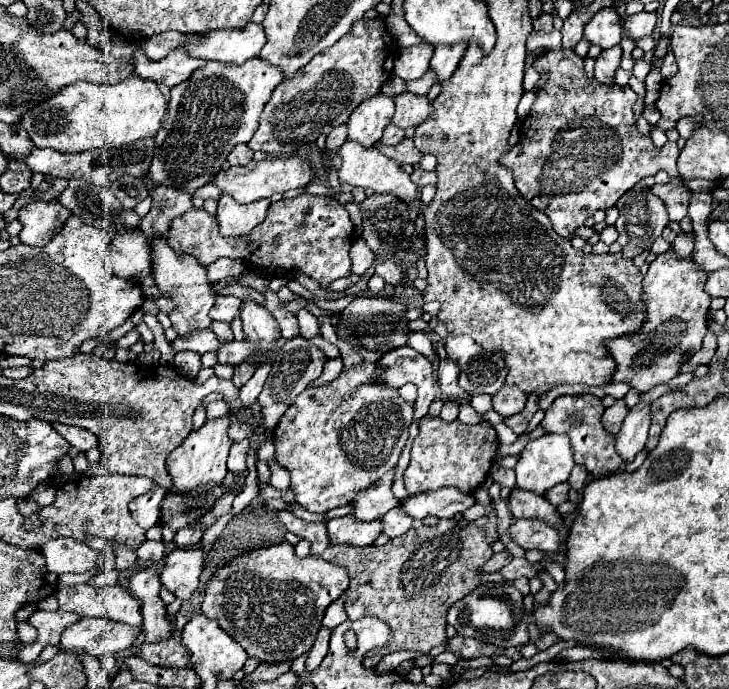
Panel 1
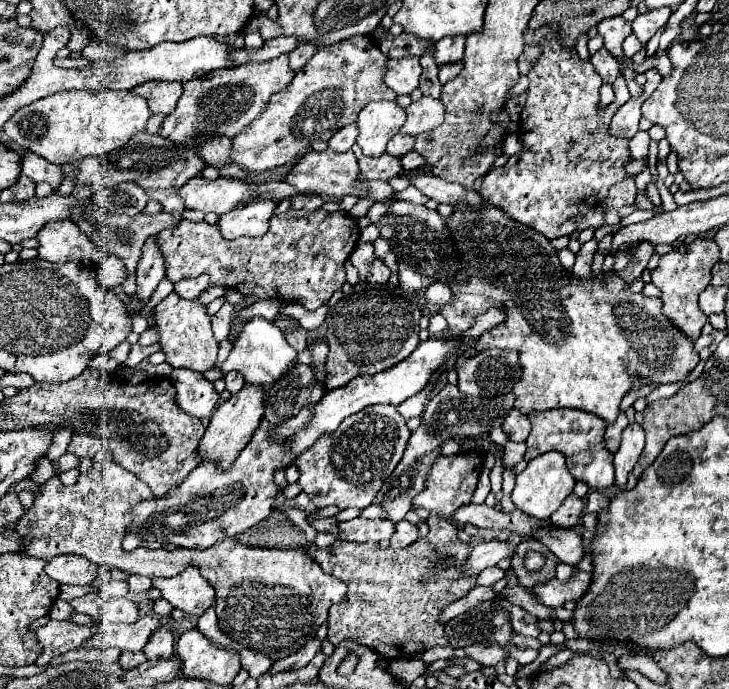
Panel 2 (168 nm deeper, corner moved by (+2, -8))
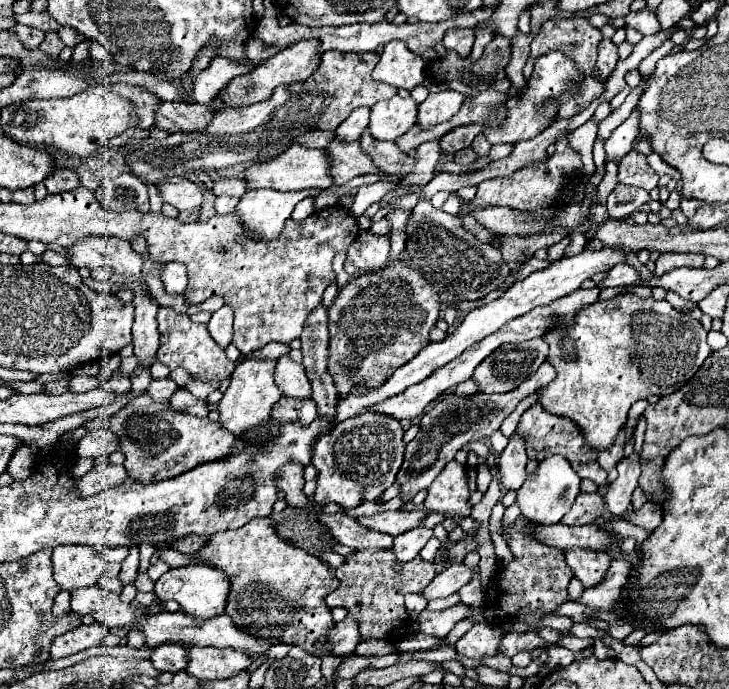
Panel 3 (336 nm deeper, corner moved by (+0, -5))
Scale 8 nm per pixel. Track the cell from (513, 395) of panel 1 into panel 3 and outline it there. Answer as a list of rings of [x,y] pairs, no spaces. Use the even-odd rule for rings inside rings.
[[[515,433],[509,437],[509,443],[507,443],[505,451],[501,453],[499,465],[497,465],[499,481],[501,481],[505,491],[509,491],[509,489],[517,491],[523,485],[523,481],[527,477],[525,463],[527,463],[525,439],[523,439],[523,435]]]

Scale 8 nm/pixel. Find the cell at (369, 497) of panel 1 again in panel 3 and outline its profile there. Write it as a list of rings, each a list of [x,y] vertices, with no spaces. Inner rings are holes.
[[[543,363],[533,377],[529,377],[525,383],[521,383],[513,391],[495,393],[495,395],[475,393],[475,395],[465,395],[465,397],[451,391],[445,397],[437,399],[433,407],[421,415],[421,429],[415,435],[415,439],[407,443],[403,467],[399,469],[399,475],[395,477],[395,483],[401,483],[399,497],[403,501],[411,501],[415,493],[427,489],[465,443],[491,437],[491,433],[499,429],[503,419],[513,413],[513,409],[517,407],[521,399],[525,399],[527,395],[533,395],[539,387],[547,385],[553,377],[555,377],[555,369],[549,363]]]

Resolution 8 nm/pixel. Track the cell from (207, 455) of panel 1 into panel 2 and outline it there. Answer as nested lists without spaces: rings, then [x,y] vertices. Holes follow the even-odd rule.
[[[245,384],[237,394],[227,398],[217,406],[217,410],[211,416],[211,422],[205,430],[205,436],[201,440],[201,454],[205,460],[219,460],[221,466],[229,466],[233,458],[249,444],[249,438],[255,434],[255,430],[261,424],[263,418],[263,400],[265,400],[265,390],[263,386],[257,384]]]

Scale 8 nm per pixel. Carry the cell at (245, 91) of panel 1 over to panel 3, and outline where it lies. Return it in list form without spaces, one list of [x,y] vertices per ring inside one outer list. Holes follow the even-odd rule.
[[[299,41],[295,45],[291,45],[289,49],[285,51],[279,51],[277,55],[269,57],[267,61],[263,61],[261,65],[257,65],[253,71],[245,73],[245,75],[237,75],[233,77],[221,91],[219,95],[215,97],[217,101],[221,101],[221,109],[219,111],[225,111],[225,109],[233,109],[233,107],[247,107],[247,105],[253,105],[253,103],[259,103],[259,101],[265,101],[271,97],[273,89],[277,85],[291,85],[291,83],[297,83],[297,81],[305,81],[313,69],[319,65],[319,53],[315,51],[315,43],[311,41]]]

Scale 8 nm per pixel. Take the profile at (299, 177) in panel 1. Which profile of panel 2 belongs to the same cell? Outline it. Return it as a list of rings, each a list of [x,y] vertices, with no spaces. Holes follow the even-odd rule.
[[[197,176],[181,188],[181,198],[187,210],[199,210],[203,214],[215,212],[219,216],[233,210],[237,202],[247,202],[251,196],[257,196],[251,186],[233,178],[207,180]]]

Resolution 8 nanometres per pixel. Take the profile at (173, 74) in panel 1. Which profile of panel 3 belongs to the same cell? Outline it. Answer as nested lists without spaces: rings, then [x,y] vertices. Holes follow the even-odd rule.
[[[111,85],[109,89],[113,91],[119,91],[119,95],[131,99],[137,107],[137,113],[139,113],[139,129],[149,129],[153,123],[155,123],[155,111],[161,107],[161,99],[157,95],[151,95],[147,89],[143,87],[133,87],[133,85]]]

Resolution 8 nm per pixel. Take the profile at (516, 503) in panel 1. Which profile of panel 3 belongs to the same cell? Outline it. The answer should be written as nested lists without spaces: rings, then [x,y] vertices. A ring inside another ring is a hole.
[[[567,549],[565,561],[573,569],[575,577],[583,583],[583,587],[591,587],[603,579],[611,563],[611,555],[595,549]]]

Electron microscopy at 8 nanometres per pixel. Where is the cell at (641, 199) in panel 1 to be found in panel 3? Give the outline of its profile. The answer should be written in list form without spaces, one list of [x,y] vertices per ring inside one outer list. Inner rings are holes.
[[[621,263],[615,265],[611,271],[607,271],[607,277],[603,279],[603,283],[599,283],[599,287],[627,287],[627,285],[637,285],[641,281],[641,275],[635,267]]]

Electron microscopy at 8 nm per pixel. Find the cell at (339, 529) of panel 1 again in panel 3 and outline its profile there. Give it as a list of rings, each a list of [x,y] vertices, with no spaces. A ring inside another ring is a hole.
[[[413,509],[413,511],[385,511],[373,517],[357,517],[359,525],[373,529],[373,531],[381,531],[381,533],[389,533],[389,535],[399,535],[401,531],[409,531],[413,527],[419,527],[421,521],[425,519],[425,513],[421,509]]]

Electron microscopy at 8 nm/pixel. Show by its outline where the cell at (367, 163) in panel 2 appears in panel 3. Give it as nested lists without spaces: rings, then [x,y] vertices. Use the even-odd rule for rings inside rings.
[[[331,141],[329,147],[331,155],[335,155],[335,169],[331,175],[335,175],[335,185],[345,185],[357,175],[365,173],[381,173],[379,167],[373,163],[371,155],[361,149],[361,143],[337,143]]]

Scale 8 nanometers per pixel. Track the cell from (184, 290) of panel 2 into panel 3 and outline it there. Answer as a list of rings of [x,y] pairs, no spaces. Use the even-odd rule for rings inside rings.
[[[167,263],[163,271],[165,291],[171,295],[183,295],[187,287],[187,269],[183,263]]]

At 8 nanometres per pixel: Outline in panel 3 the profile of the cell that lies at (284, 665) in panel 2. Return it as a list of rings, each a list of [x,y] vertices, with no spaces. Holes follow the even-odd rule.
[[[345,617],[341,623],[337,623],[329,635],[327,635],[327,641],[325,641],[325,649],[331,653],[331,655],[349,655],[355,651],[355,645],[359,643],[359,629],[357,629],[357,623],[355,619],[351,617]]]

